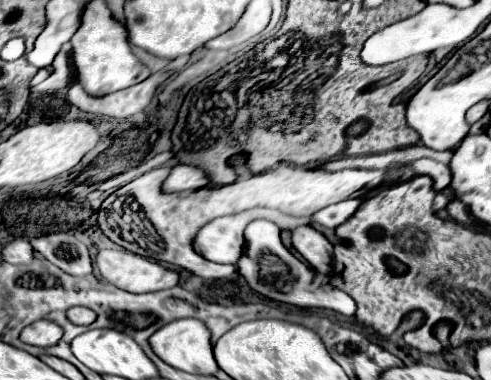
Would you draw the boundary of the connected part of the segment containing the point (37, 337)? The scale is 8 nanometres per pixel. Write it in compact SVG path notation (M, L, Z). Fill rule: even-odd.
M38 320L30 326L26 326L20 334L20 340L26 342L26 344L32 344L32 346L42 346L42 348L48 348L48 346L54 346L58 344L58 340L62 338L62 328L56 324L56 322L50 322L50 320Z

